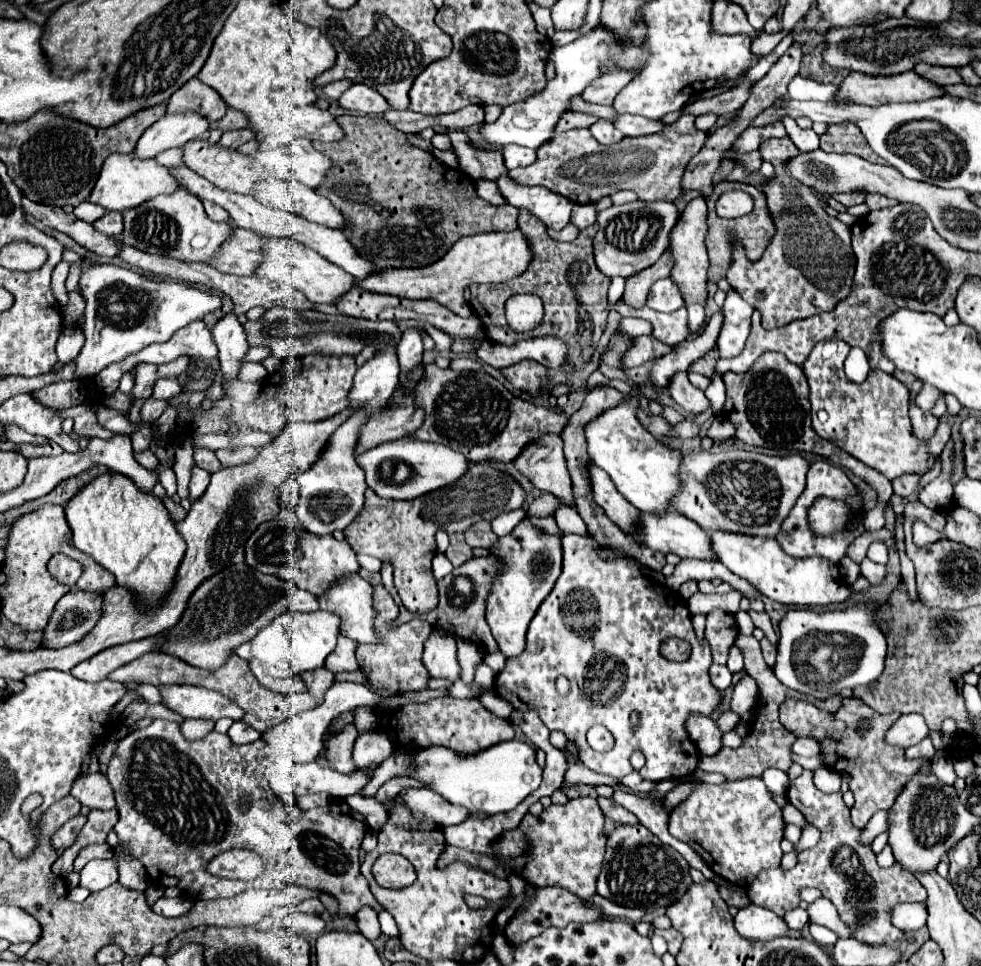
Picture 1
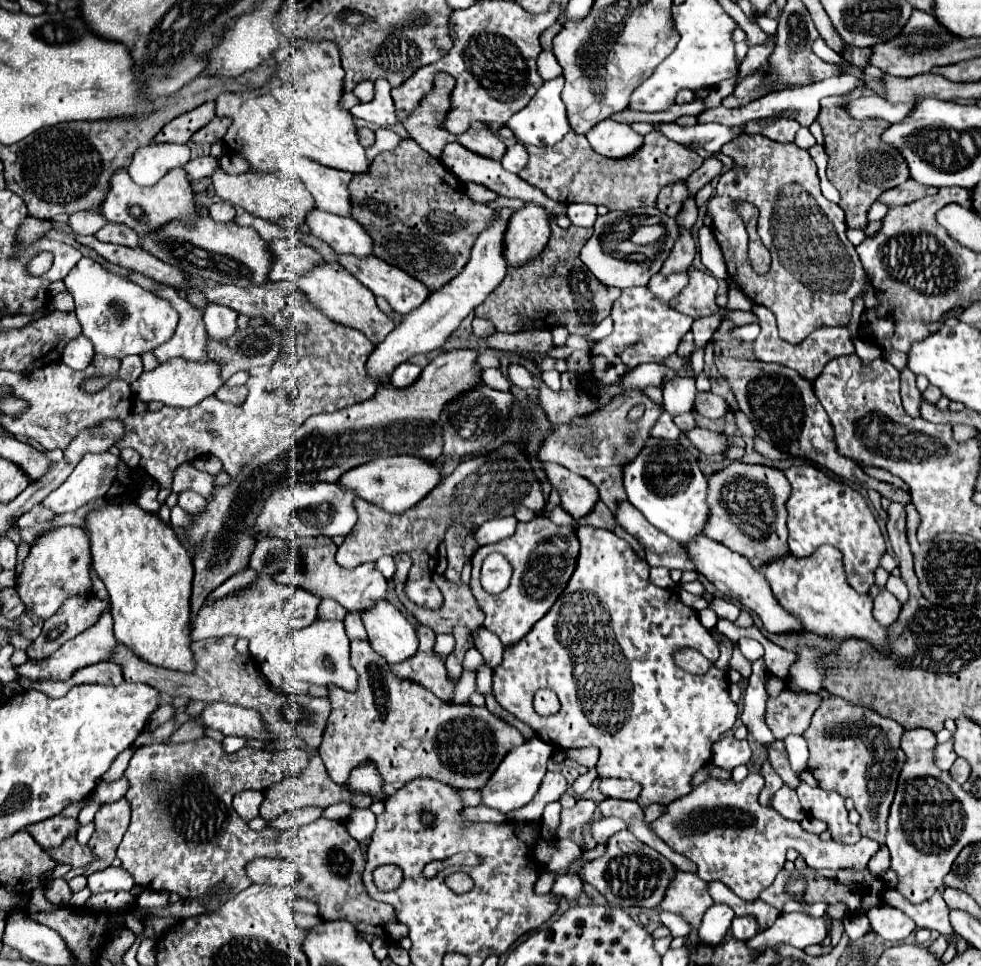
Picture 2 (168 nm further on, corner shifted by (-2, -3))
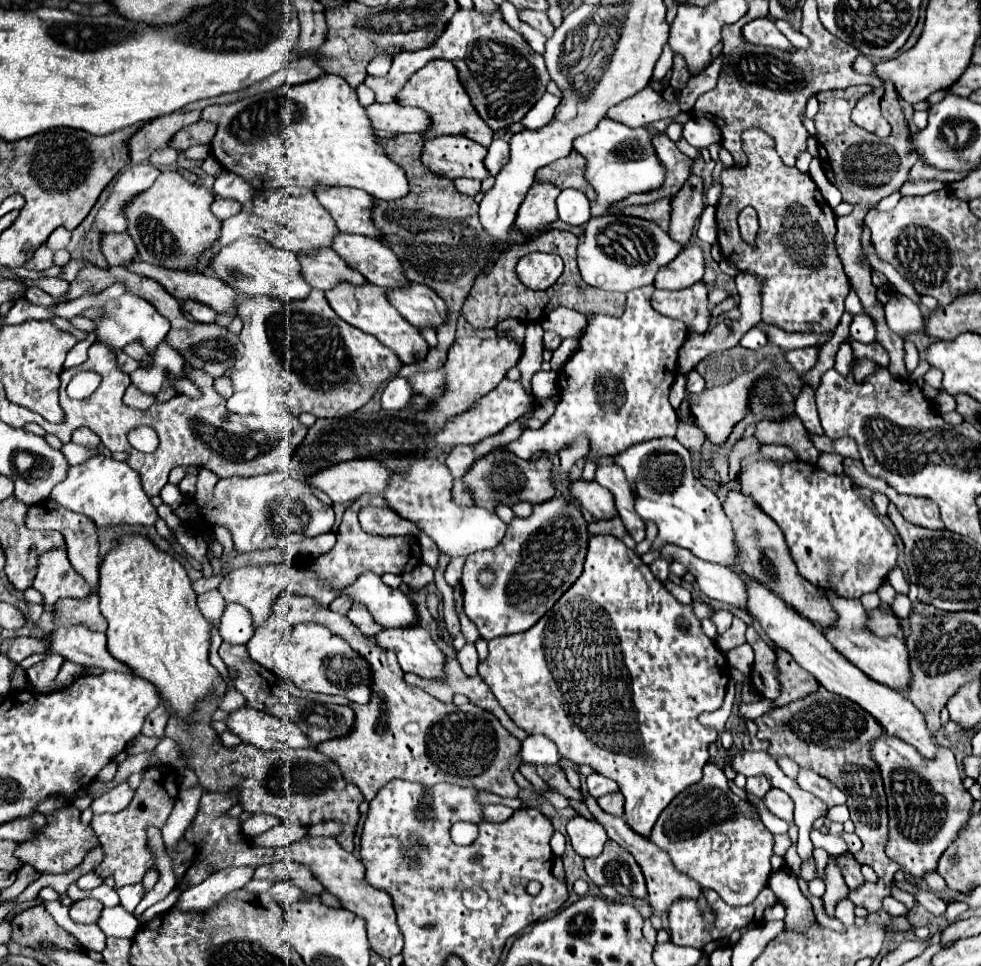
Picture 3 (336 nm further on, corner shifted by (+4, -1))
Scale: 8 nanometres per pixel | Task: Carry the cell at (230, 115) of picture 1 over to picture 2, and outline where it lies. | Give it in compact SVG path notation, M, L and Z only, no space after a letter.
M214 117L206 127L202 127L200 131L196 131L192 135L192 141L194 143L216 143L216 141L224 139L228 127L230 127L230 119Z

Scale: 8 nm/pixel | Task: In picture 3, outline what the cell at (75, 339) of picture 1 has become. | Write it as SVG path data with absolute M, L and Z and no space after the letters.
M88 335L86 341L78 341L78 343L76 343L76 347L68 353L66 363L64 363L68 369L70 369L70 367L78 367L78 365L82 365L82 363L86 361L86 357L88 357L88 355L86 355L86 353L88 353L88 347L94 343L92 339L94 339L94 337Z

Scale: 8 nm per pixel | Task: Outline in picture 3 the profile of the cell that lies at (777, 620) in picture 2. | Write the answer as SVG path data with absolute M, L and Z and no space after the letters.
M738 573L746 585L748 585L748 607L752 609L754 619L762 625L762 629L766 631L766 635L784 651L788 651L794 661L806 669L822 687L826 687L828 691L836 693L836 695L844 695L846 699L858 703L864 711L868 711L884 729L884 733L900 737L902 741L914 745L926 759L934 759L936 757L936 741L934 735L928 731L924 715L898 691L888 689L886 685L878 685L876 681L872 681L870 677L866 677L856 665L852 665L844 655L840 655L824 637L824 633L820 629L816 629L816 625L812 625L810 621L806 621L804 617L800 617L798 613L794 613L792 609L788 609L788 605L784 601L780 601L780 597L776 597L774 593L770 593L768 587L760 585L754 579L748 579L744 573Z

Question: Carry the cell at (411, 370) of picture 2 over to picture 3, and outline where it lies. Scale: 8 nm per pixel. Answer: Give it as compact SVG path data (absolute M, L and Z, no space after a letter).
M394 377L388 381L388 385L382 391L380 409L382 411L402 411L408 407L410 397L412 397L412 389L410 389L408 379Z

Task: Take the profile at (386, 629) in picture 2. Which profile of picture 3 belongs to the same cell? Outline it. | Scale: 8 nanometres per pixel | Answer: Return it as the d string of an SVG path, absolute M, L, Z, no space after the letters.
M384 629L376 635L376 641L384 649L396 653L404 671L416 673L428 681L444 679L446 655L436 647L426 629Z

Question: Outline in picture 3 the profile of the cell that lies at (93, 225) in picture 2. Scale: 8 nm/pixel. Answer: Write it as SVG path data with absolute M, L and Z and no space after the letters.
M58 227L46 241L46 245L52 249L52 251L58 251L58 249L64 249L64 245L70 243L70 231L66 231L64 227Z

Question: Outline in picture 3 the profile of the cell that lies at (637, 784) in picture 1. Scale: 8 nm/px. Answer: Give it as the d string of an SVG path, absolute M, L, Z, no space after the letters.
M592 773L592 775L588 775L588 793L592 795L592 797L602 797L602 795L606 795L606 793L616 793L618 791L618 785L616 785L616 781L612 781L612 779L608 779L608 777L604 777L604 775L600 775L600 773Z

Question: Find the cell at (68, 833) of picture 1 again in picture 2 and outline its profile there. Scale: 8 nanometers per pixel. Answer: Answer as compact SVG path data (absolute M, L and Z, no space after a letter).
M54 815L54 819L34 823L26 829L32 833L32 837L38 841L38 845L48 851L48 849L60 847L68 835L72 835L80 829L80 823L78 823L78 819L72 819L72 817Z

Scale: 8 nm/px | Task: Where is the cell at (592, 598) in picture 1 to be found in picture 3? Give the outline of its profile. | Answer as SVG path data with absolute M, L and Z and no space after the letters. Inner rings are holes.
M592 535L590 537L588 555L586 555L582 575L560 597L560 601L554 607L562 607L562 609L548 611L532 629L528 629L524 633L516 633L512 637L496 637L496 639L492 639L488 643L486 661L478 663L478 675L490 685L490 689L492 689L494 697L498 699L498 703L506 709L510 719L520 729L524 729L528 735L542 733L542 735L550 737L558 745L558 751L560 751L560 755L564 759L568 759L568 761L572 761L576 765L590 765L598 773L614 779L618 783L618 787L620 787L620 793L626 799L626 803L624 803L624 819L626 819L626 823L638 835L648 837L648 833L652 831L652 825L656 823L656 817L666 809L666 805L680 791L684 791L686 787L690 787L690 785L694 785L696 781L702 779L702 767L710 759L708 747L716 741L718 733L716 733L716 729L702 725L698 721L698 715L704 713L704 711L716 711L722 705L726 685L730 681L728 661L726 661L724 653L718 649L718 645L702 633L702 621L694 615L692 605L678 603L674 599L674 595L652 575L650 567L644 565L640 561L640 557L632 549L628 549L620 539L616 539L612 535ZM678 617L684 617L690 623L690 627L686 631L676 625Z

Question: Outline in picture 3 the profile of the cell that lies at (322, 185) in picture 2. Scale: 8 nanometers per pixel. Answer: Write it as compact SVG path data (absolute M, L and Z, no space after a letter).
M318 187L316 199L334 217L342 233L364 235L372 239L382 239L384 235L372 221L374 199L360 189L342 187Z

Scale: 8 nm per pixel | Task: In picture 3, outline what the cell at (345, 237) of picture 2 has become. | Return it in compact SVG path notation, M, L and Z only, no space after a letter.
M340 233L332 249L356 271L360 271L372 285L396 289L408 287L410 281L404 277L404 269L398 257L388 249L382 241L362 237L362 235L348 235Z

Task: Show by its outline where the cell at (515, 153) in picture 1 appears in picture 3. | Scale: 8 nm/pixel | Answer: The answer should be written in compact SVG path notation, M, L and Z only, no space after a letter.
M502 139L492 141L490 147L488 147L488 153L484 157L484 165L486 165L488 173L490 175L498 175L498 171L504 167L504 163L508 161L508 157L510 157L508 143L502 141Z

